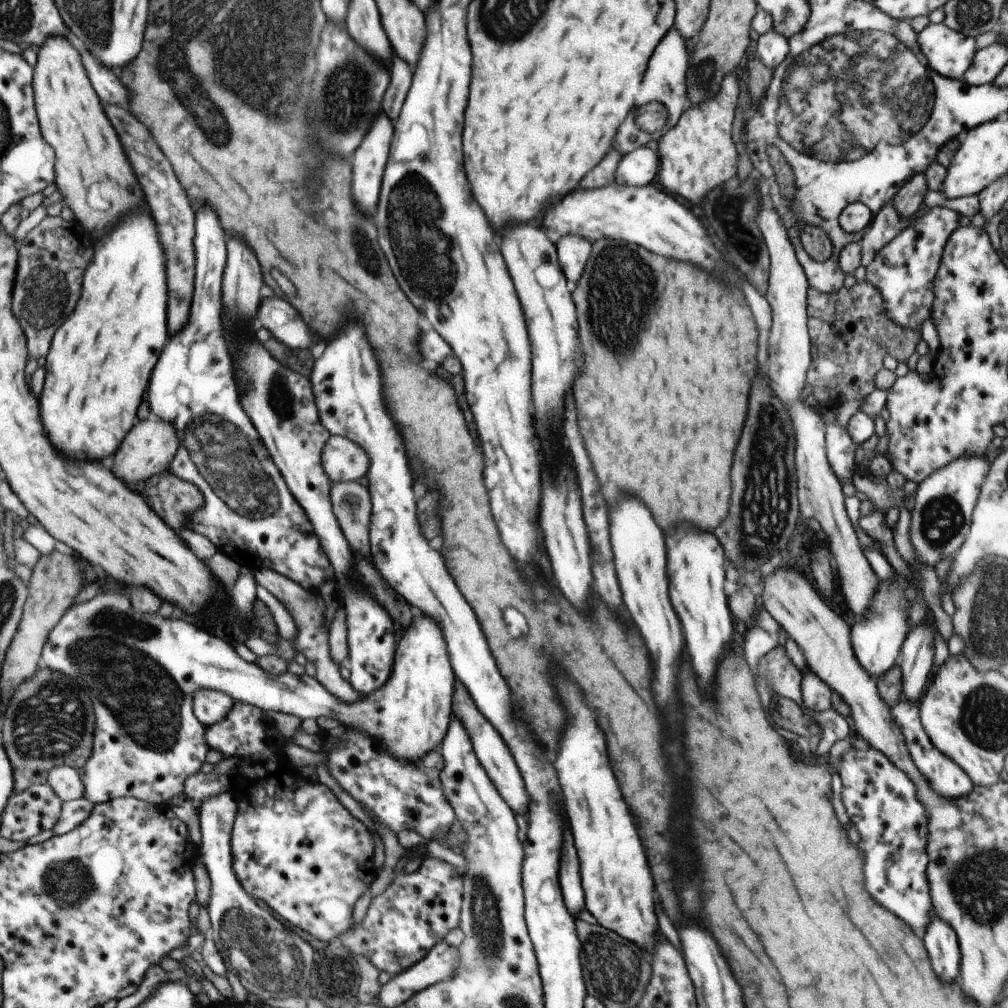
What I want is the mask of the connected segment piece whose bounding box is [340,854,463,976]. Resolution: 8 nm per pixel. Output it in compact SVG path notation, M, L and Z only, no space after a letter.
M426 854L421 866L412 874L406 875L404 870L402 874L396 874L386 892L371 899L363 922L356 927L352 926L340 938L352 952L366 956L372 964L376 965L376 968L379 968L380 972L386 971L394 976L402 969L422 960L436 943L444 940L450 930L459 926L462 899L463 878L456 874L456 868Z

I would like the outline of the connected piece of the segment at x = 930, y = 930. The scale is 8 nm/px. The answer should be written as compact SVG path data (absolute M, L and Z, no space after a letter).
M934 912L930 914L930 924L926 928L924 946L928 948L934 972L944 980L952 982L960 972L960 948L956 932L950 924L944 924Z

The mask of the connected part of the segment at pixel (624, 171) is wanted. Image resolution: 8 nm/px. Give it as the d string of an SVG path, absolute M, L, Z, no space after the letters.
M636 148L621 158L615 172L615 182L633 187L657 183L660 163L659 154L652 148Z

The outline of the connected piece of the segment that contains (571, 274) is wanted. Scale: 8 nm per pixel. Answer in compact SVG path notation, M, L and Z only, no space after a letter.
M566 235L560 237L557 244L558 260L564 274L568 276L568 280L578 282L590 258L591 242L578 235Z

